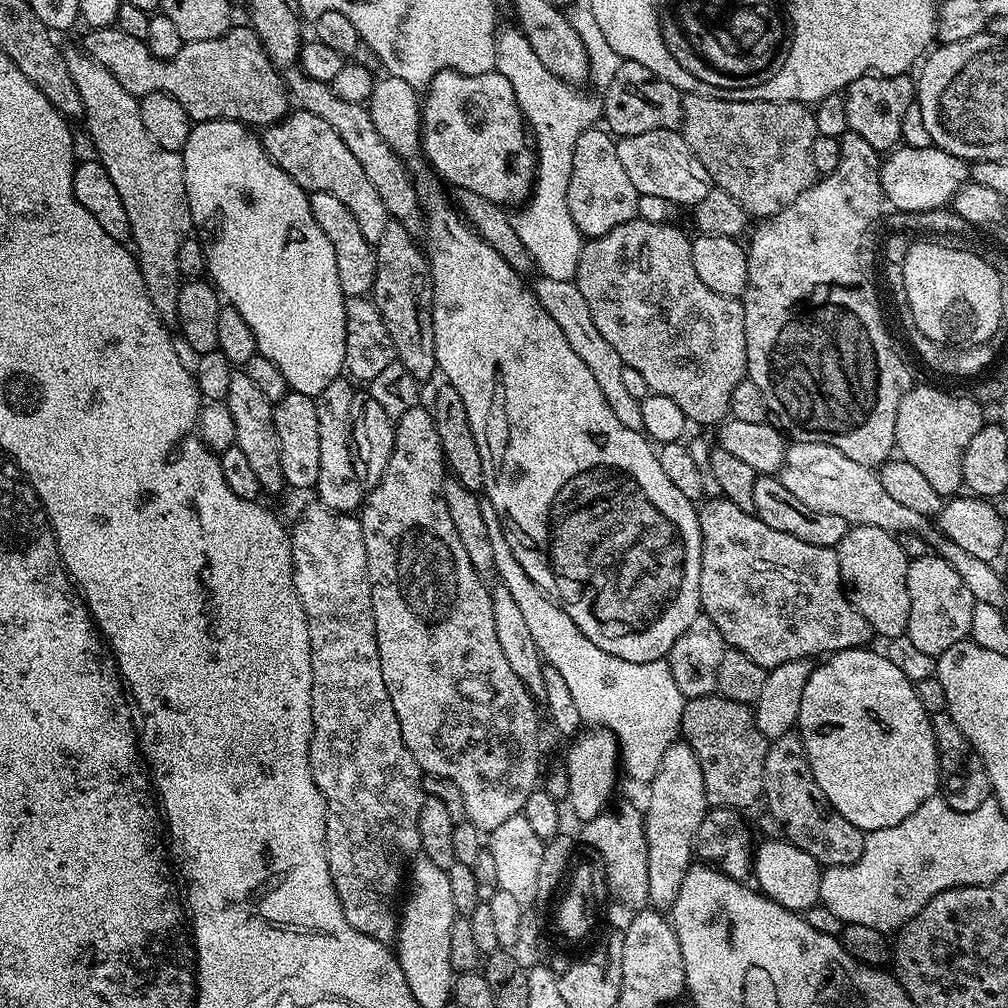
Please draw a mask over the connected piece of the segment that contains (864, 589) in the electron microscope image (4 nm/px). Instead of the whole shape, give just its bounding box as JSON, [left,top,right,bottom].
[835,524,910,640]

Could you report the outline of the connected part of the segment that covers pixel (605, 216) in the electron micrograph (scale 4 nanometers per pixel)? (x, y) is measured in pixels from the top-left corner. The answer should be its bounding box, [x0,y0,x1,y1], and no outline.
[566,126,640,237]

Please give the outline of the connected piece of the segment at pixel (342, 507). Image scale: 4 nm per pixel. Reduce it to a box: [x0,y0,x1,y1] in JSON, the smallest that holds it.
[314,378,365,513]

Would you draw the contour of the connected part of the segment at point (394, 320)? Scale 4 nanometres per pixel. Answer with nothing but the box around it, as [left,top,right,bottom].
[370,219,437,382]

